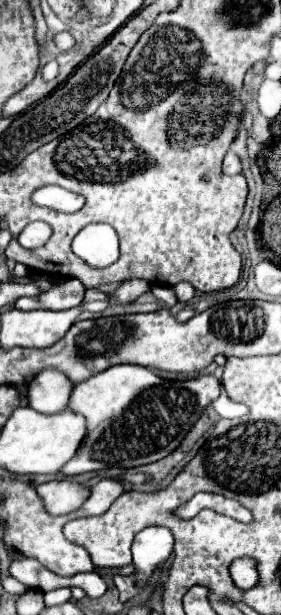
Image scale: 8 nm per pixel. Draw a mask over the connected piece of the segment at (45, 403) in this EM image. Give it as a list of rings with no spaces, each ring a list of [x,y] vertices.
[[[46,368],[28,384],[28,402],[34,410],[56,414],[68,408],[74,384],[56,368]]]

